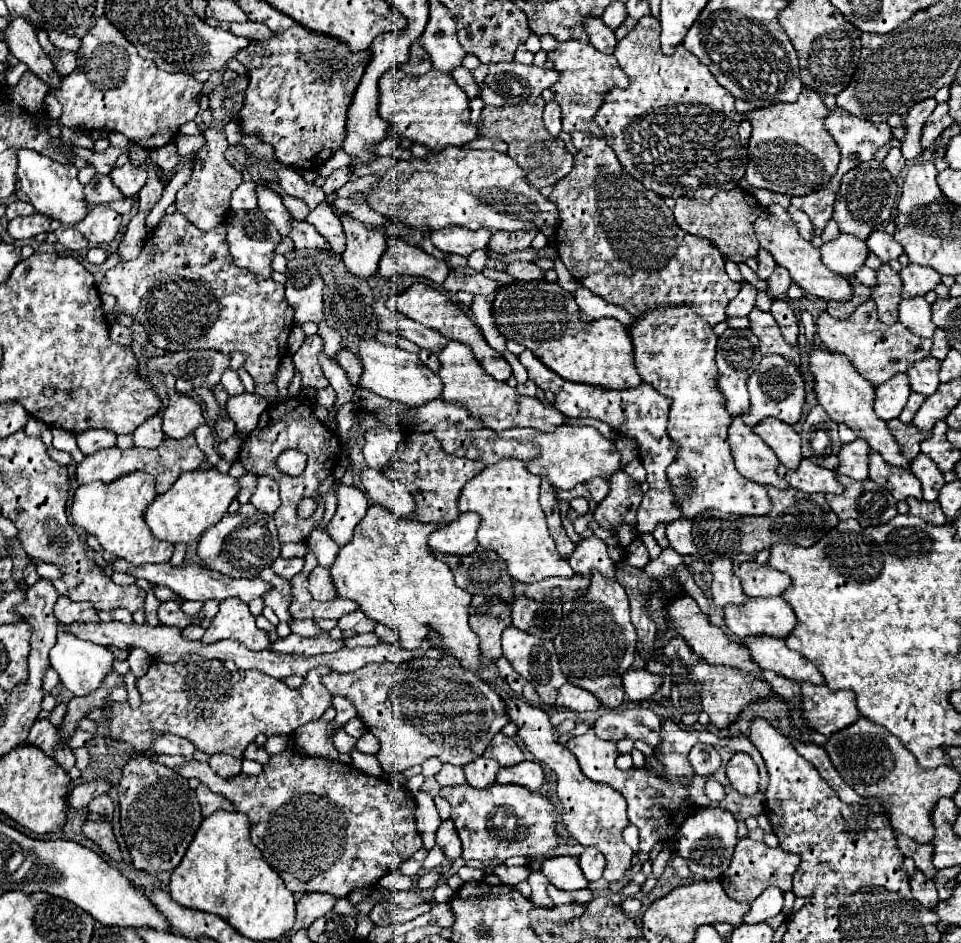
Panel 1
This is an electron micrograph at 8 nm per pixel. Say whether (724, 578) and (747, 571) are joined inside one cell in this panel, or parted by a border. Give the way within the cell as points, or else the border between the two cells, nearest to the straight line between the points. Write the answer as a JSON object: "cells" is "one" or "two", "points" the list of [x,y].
{"cells":"two","points":[[733,565],[734,574],[736,574],[736,576],[740,579],[742,588],[749,597]]}

